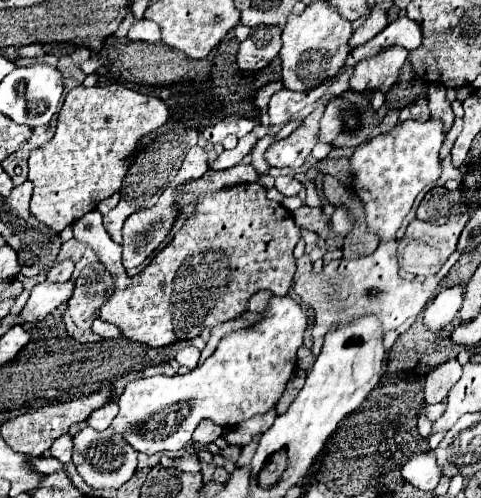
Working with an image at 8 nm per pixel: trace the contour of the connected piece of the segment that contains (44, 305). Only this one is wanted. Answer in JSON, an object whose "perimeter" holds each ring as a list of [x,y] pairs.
{"perimeter":[[[72,280],[66,282],[66,284],[42,282],[42,284],[34,286],[24,310],[20,312],[22,324],[38,324],[38,322],[42,322],[56,306],[68,302],[68,298],[72,296],[72,290],[74,290]]]}

